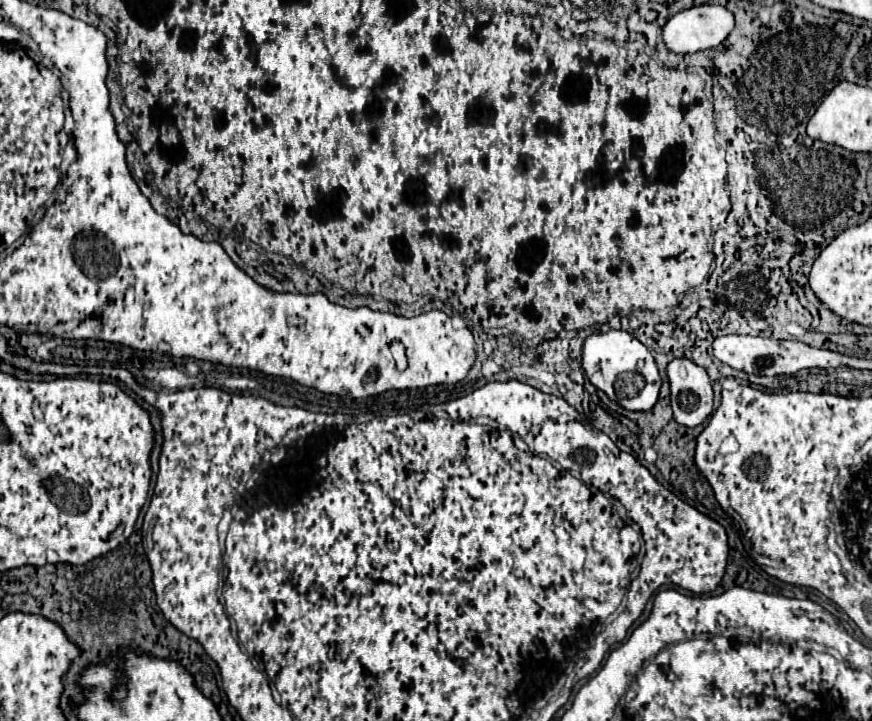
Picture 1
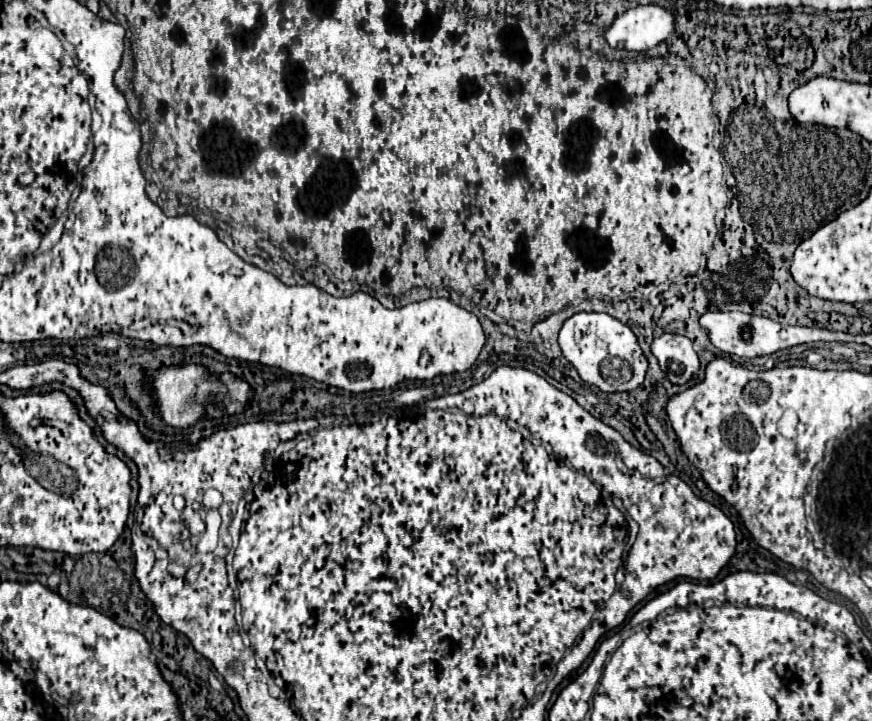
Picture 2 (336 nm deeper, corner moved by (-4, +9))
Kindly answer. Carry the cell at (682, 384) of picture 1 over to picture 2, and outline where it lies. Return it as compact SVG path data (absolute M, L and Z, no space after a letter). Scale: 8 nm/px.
M664 333L652 341L652 353L658 359L662 371L670 383L684 385L694 379L694 373L700 369L698 355L692 347L692 341L684 335Z

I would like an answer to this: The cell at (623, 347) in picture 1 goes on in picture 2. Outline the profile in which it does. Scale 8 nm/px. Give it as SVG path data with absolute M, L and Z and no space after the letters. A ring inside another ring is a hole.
M576 313L568 317L562 323L562 329L558 333L558 343L562 349L562 355L574 365L578 375L590 383L596 385L600 391L634 391L646 375L648 361L636 341L636 335L620 323L618 319L610 317L608 313ZM608 357L614 357L616 361L608 361Z

